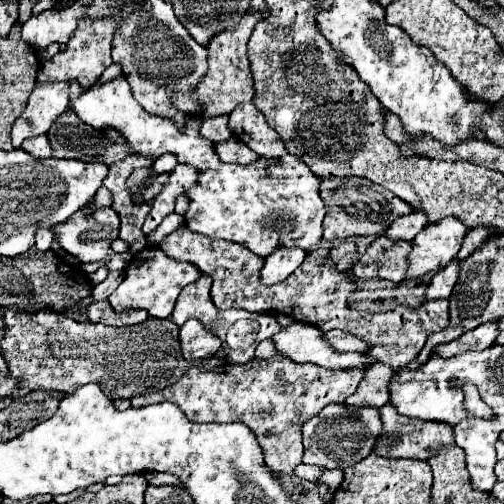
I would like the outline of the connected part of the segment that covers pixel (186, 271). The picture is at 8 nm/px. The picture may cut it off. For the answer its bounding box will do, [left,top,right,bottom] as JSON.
[108,248,200,318]

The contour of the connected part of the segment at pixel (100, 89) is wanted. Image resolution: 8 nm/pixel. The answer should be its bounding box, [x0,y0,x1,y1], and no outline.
[70,76,326,258]

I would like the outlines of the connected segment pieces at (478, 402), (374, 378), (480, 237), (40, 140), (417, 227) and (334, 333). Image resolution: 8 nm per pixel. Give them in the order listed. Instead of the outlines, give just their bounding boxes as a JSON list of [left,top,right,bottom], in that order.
[[462,383,492,418],[346,364,394,408],[458,228,496,260],[22,134,52,158],[386,210,428,242],[326,330,370,352]]

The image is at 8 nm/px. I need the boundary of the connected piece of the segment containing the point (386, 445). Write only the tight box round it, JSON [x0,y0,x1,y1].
[372,404,454,460]

